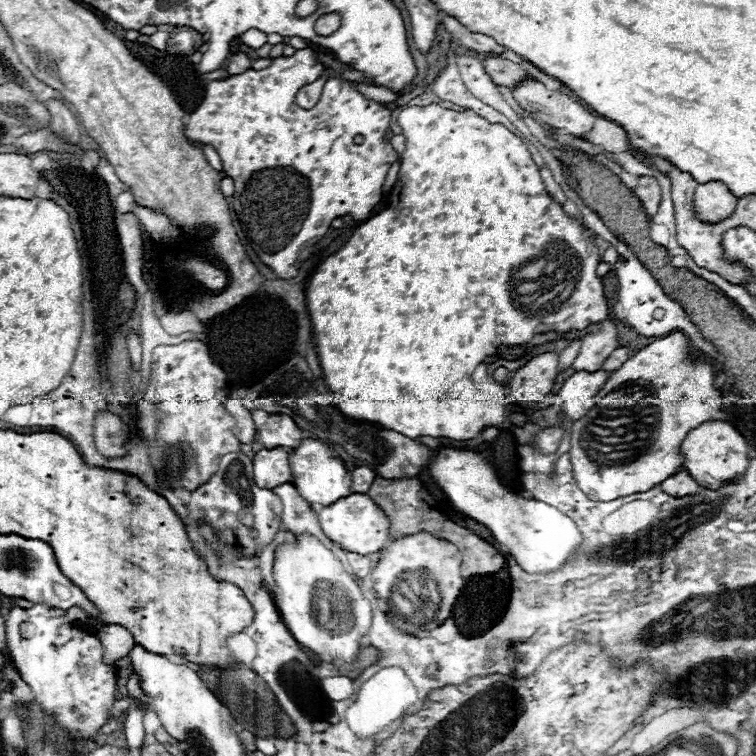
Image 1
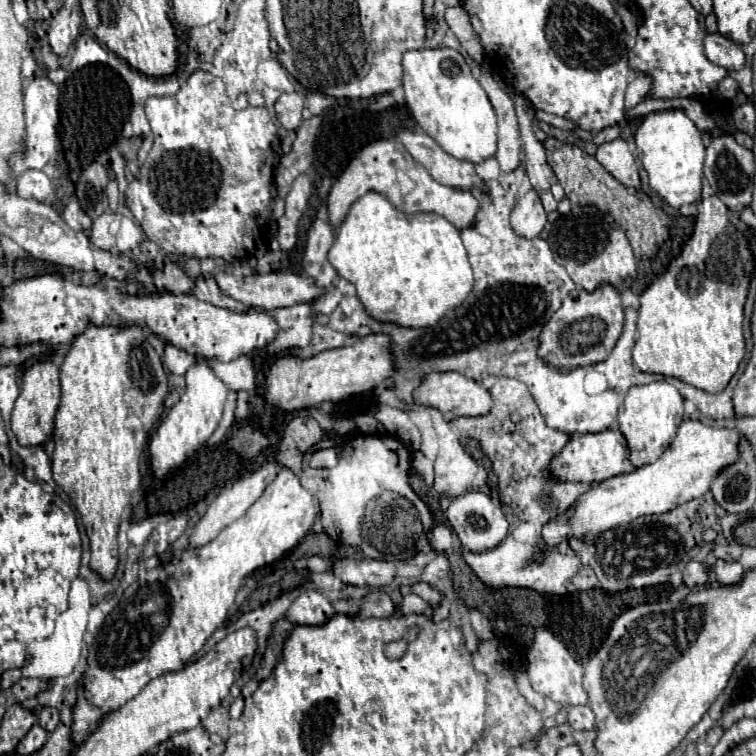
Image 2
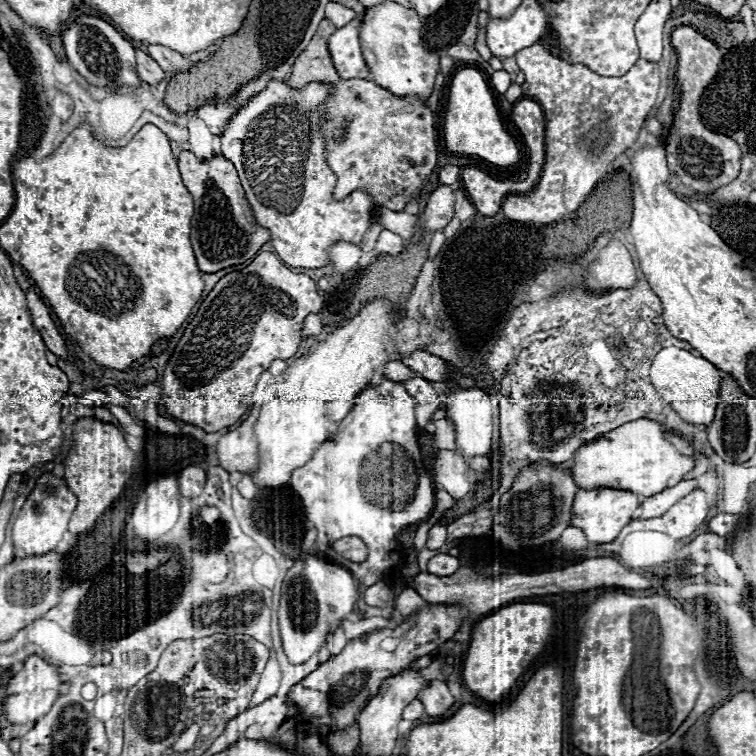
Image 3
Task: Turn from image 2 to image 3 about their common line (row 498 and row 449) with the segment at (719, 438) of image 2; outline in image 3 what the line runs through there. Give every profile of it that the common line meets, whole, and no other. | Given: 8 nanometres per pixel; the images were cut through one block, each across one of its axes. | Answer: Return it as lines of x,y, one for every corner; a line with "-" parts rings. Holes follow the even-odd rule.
634,420
578,448
568,470
576,486
582,490
616,488
630,490
638,496
654,496
680,482
684,474
696,466
696,458
698,452
694,452
680,434
668,432
654,420

